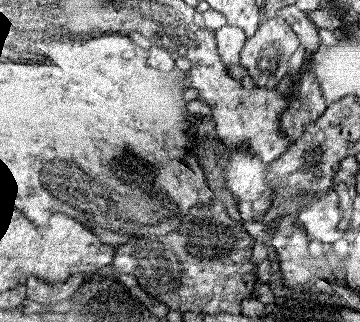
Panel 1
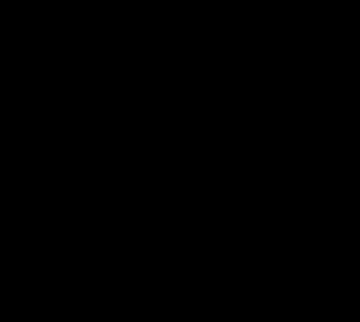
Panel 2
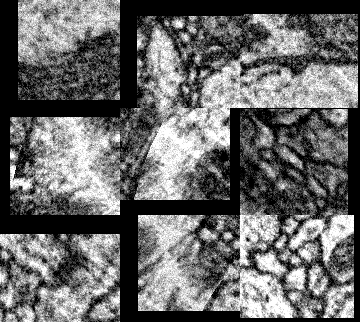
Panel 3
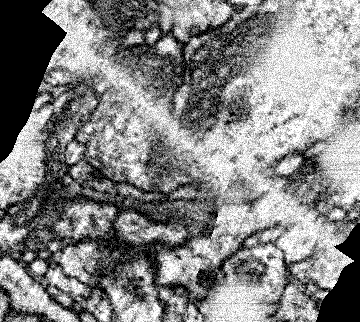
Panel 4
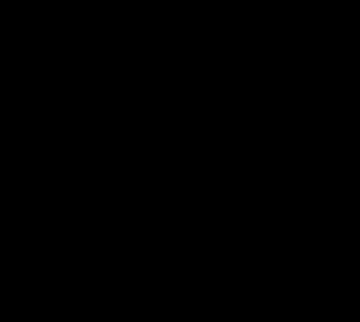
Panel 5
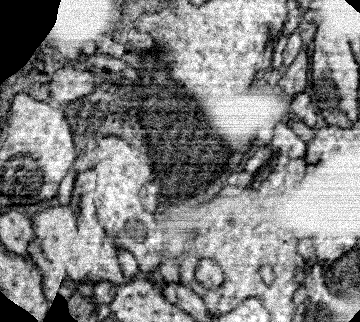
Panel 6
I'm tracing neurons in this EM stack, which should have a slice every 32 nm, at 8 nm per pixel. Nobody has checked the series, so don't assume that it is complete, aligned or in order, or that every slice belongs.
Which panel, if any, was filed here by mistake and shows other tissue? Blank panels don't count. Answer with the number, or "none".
6

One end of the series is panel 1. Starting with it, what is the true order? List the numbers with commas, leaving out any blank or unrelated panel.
1, 4, 3

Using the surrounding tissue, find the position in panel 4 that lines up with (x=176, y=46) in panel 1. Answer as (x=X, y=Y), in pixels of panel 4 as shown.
(x=298, y=181)

